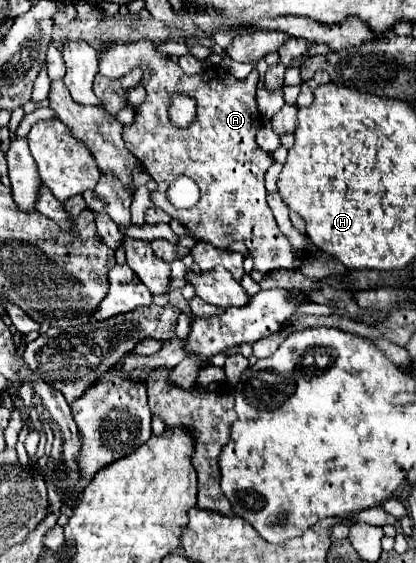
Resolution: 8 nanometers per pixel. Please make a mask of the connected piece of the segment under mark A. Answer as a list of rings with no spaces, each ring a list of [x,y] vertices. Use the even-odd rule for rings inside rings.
[[[144,39],[136,43],[116,43],[98,53],[98,69],[108,79],[118,79],[126,71],[130,71],[130,67],[142,67],[142,71],[146,73],[146,79],[142,81],[146,89],[146,101],[136,109],[134,123],[124,127],[122,137],[126,139],[126,147],[130,149],[130,153],[134,153],[134,157],[144,165],[150,177],[154,177],[154,181],[158,183],[156,191],[150,195],[152,203],[164,209],[170,217],[178,219],[186,227],[188,235],[196,241],[206,241],[214,247],[228,247],[228,243],[232,241],[244,241],[253,257],[254,269],[260,273],[268,273],[276,269],[298,269],[302,255],[292,245],[288,245],[288,239],[278,229],[276,219],[266,203],[264,173],[274,163],[274,159],[270,153],[262,151],[256,143],[256,131],[260,129],[260,119],[262,119],[256,107],[256,85],[260,81],[260,73],[252,69],[252,73],[246,79],[236,79],[224,67],[218,65],[218,67],[208,67],[198,75],[184,75],[178,63],[174,63],[166,55],[160,55],[154,49],[154,43],[144,41]],[[174,91],[186,91],[188,95],[194,95],[194,99],[198,101],[196,121],[188,129],[182,129],[182,131],[178,131],[176,127],[170,127],[170,119],[166,117],[166,107]],[[176,175],[188,175],[198,183],[202,195],[196,207],[176,209],[166,201],[166,189],[174,181]]]

